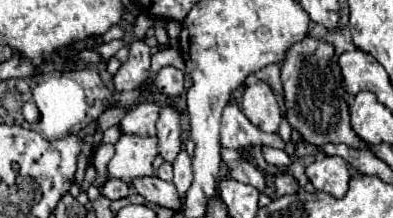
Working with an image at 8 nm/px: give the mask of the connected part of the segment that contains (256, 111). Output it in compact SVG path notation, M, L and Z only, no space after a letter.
M258 79L248 81L242 95L242 109L244 115L250 119L250 123L254 123L258 129L266 133L278 131L278 125L282 121L282 111L268 83Z

